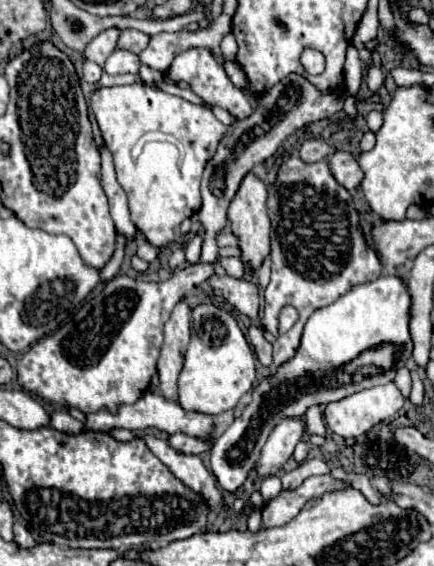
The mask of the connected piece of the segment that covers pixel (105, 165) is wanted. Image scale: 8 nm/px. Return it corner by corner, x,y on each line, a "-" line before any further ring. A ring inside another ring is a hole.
105,145
99,151
101,151
101,187
103,187
105,195
107,195
111,217
115,221
117,231
121,231
129,241
133,241
137,229
135,229
135,225
133,225
133,221
129,217
127,197
125,197
121,185
115,179
115,169
113,169
111,153
109,153
109,149

